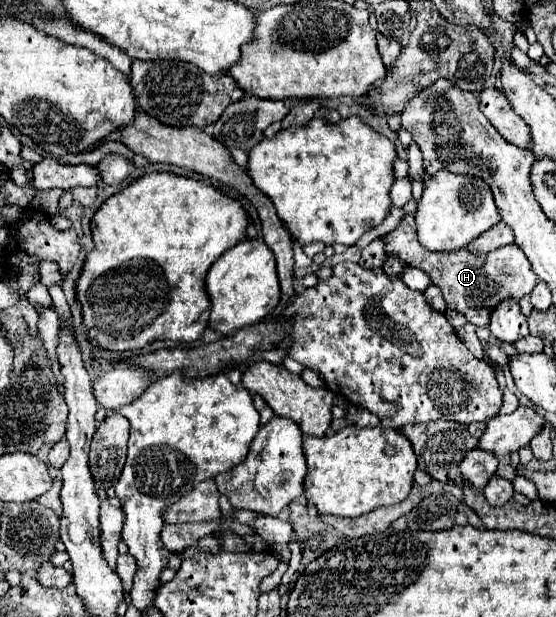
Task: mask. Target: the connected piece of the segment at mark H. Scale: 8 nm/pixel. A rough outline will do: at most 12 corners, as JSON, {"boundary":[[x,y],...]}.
{"boundary":[[414,215],[386,239],[386,253],[426,271],[448,309],[478,327],[506,297],[538,283],[518,245],[486,257],[430,253]]}

